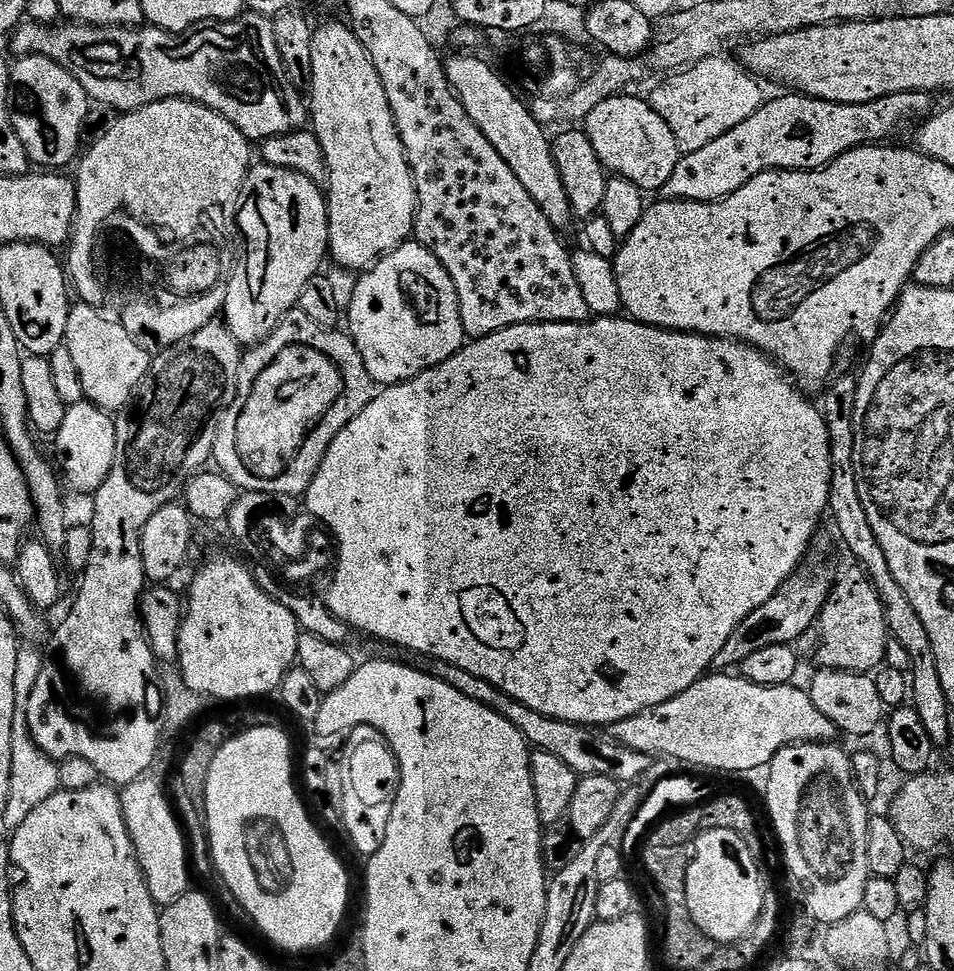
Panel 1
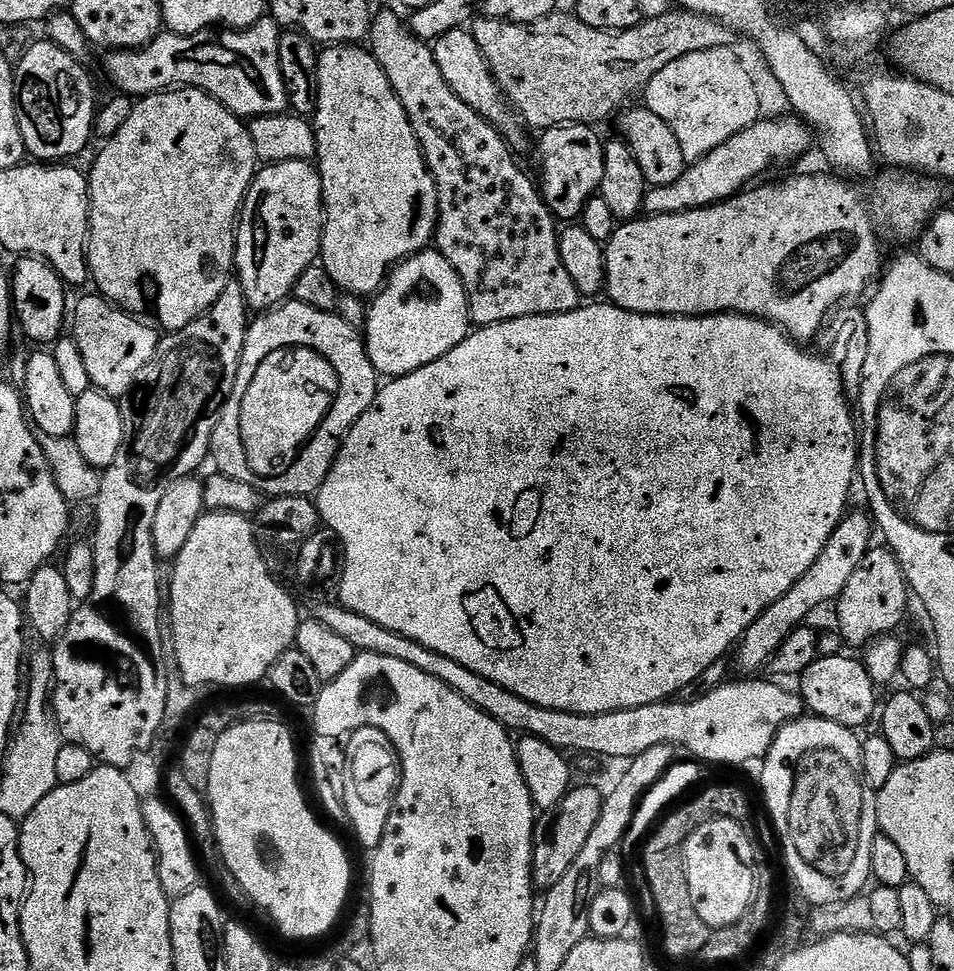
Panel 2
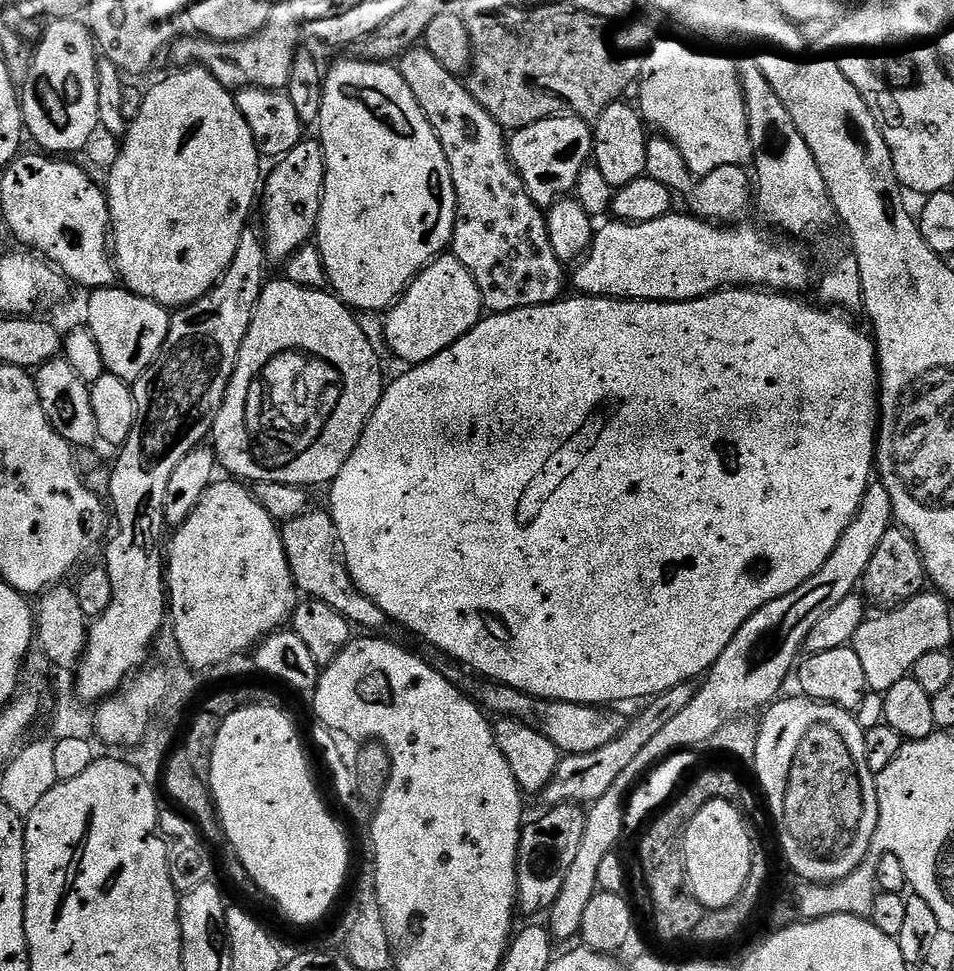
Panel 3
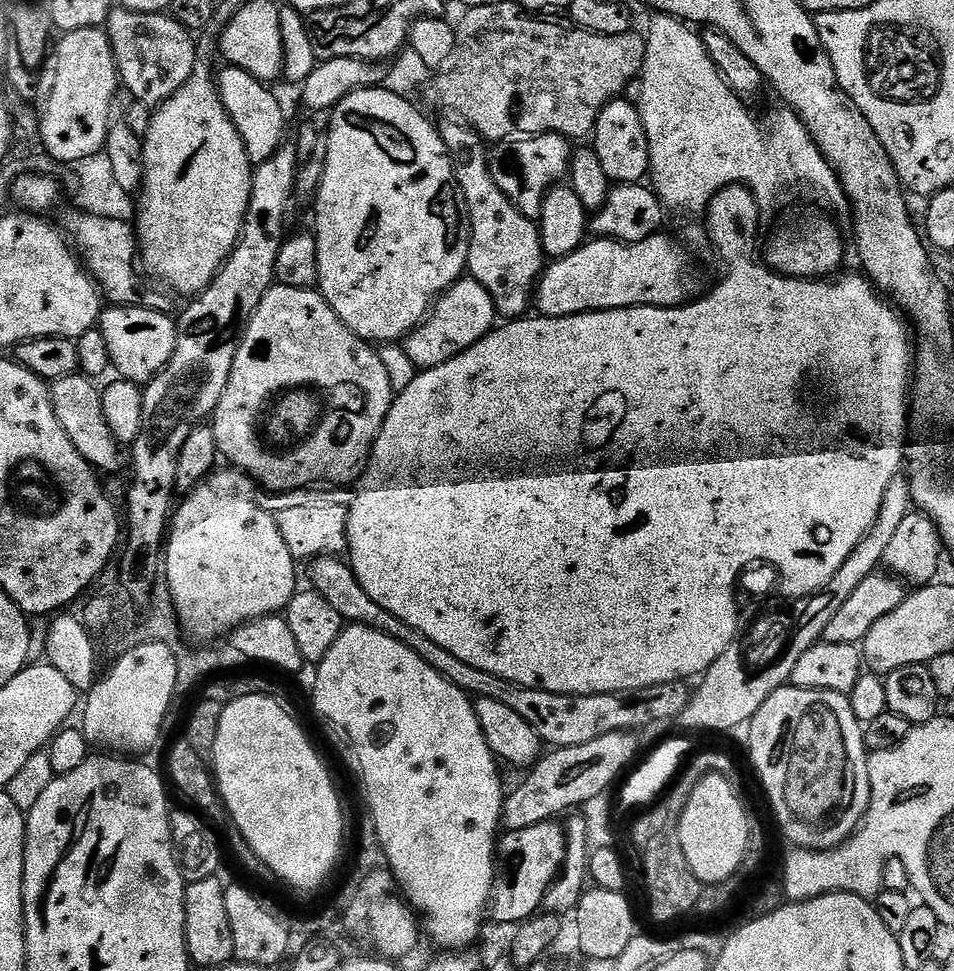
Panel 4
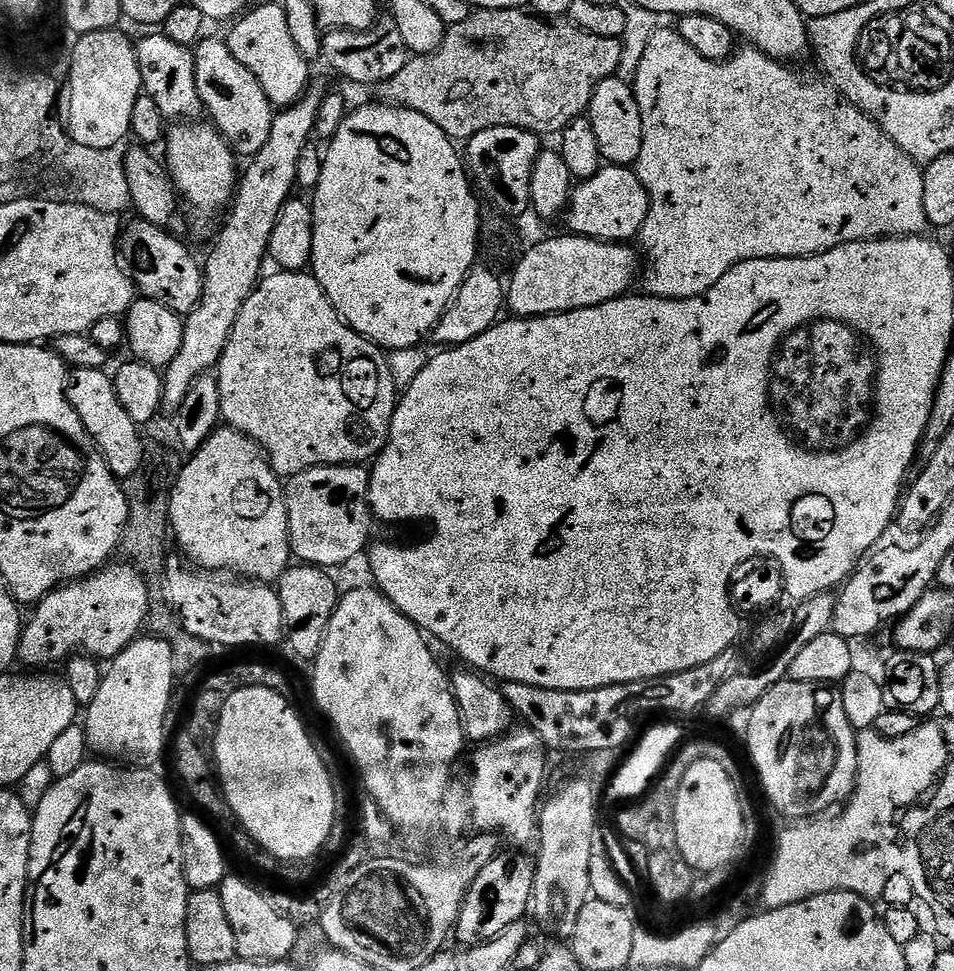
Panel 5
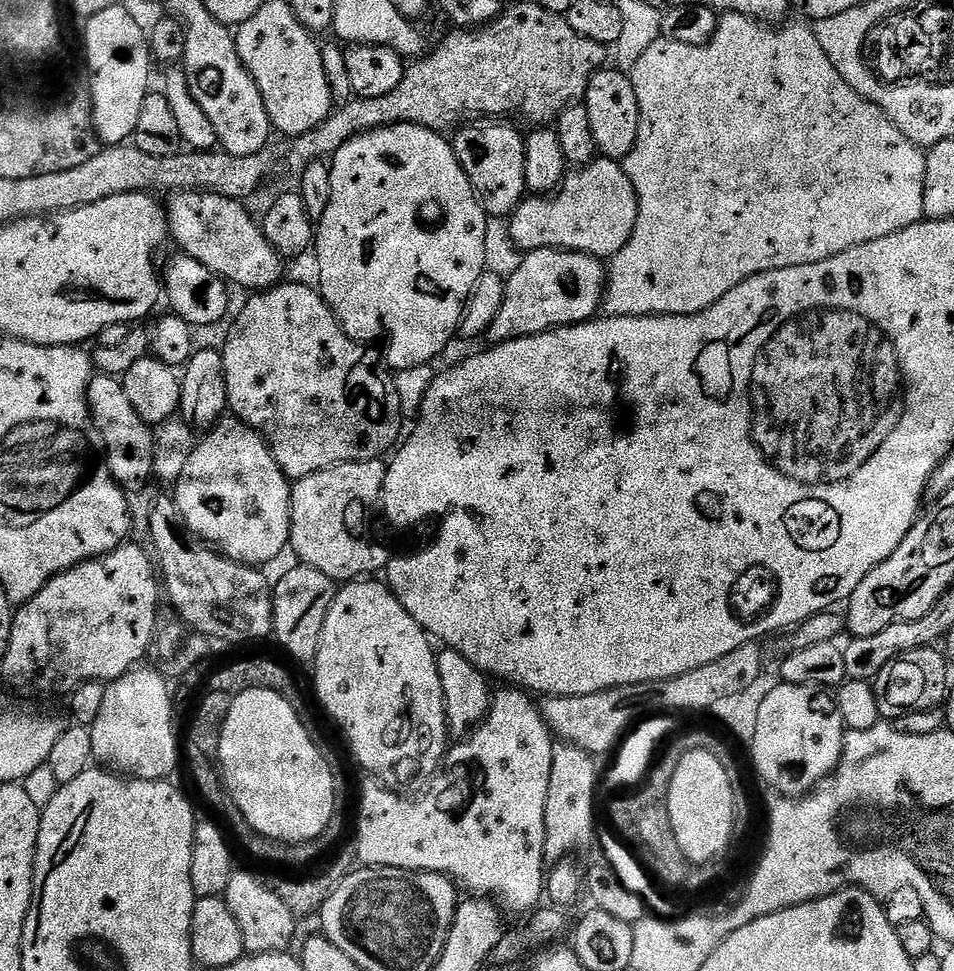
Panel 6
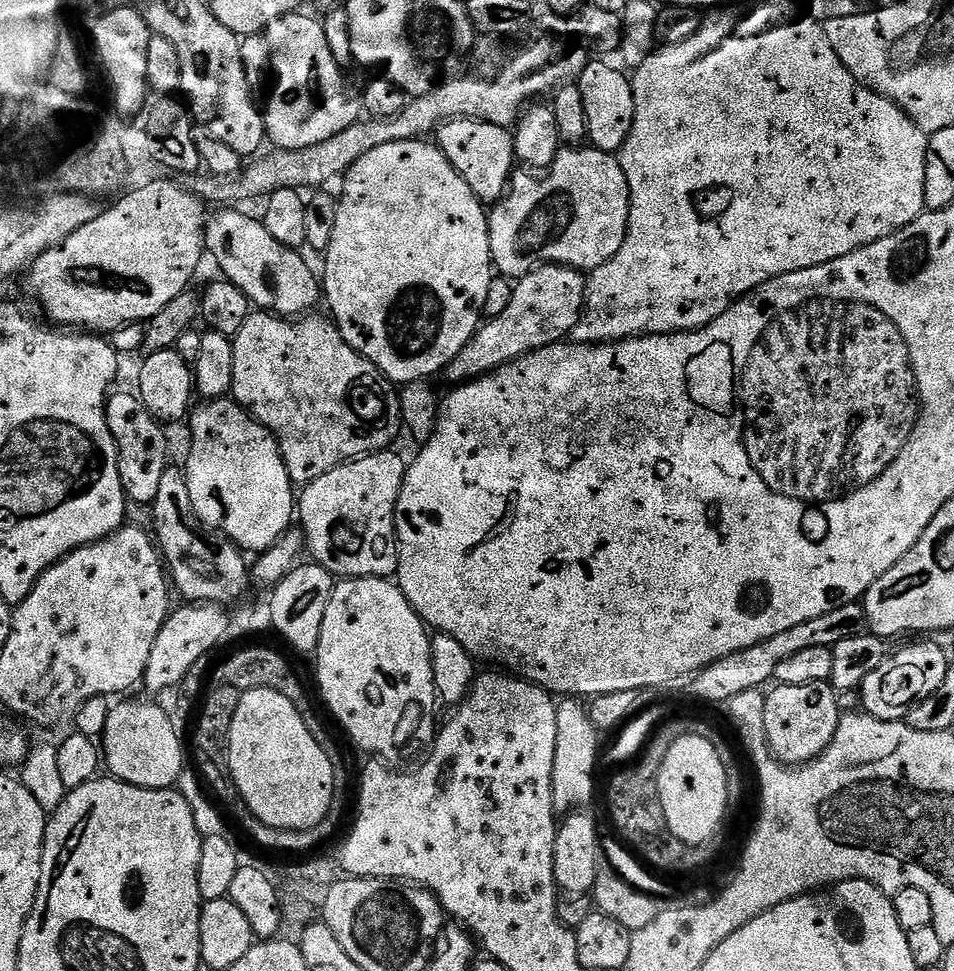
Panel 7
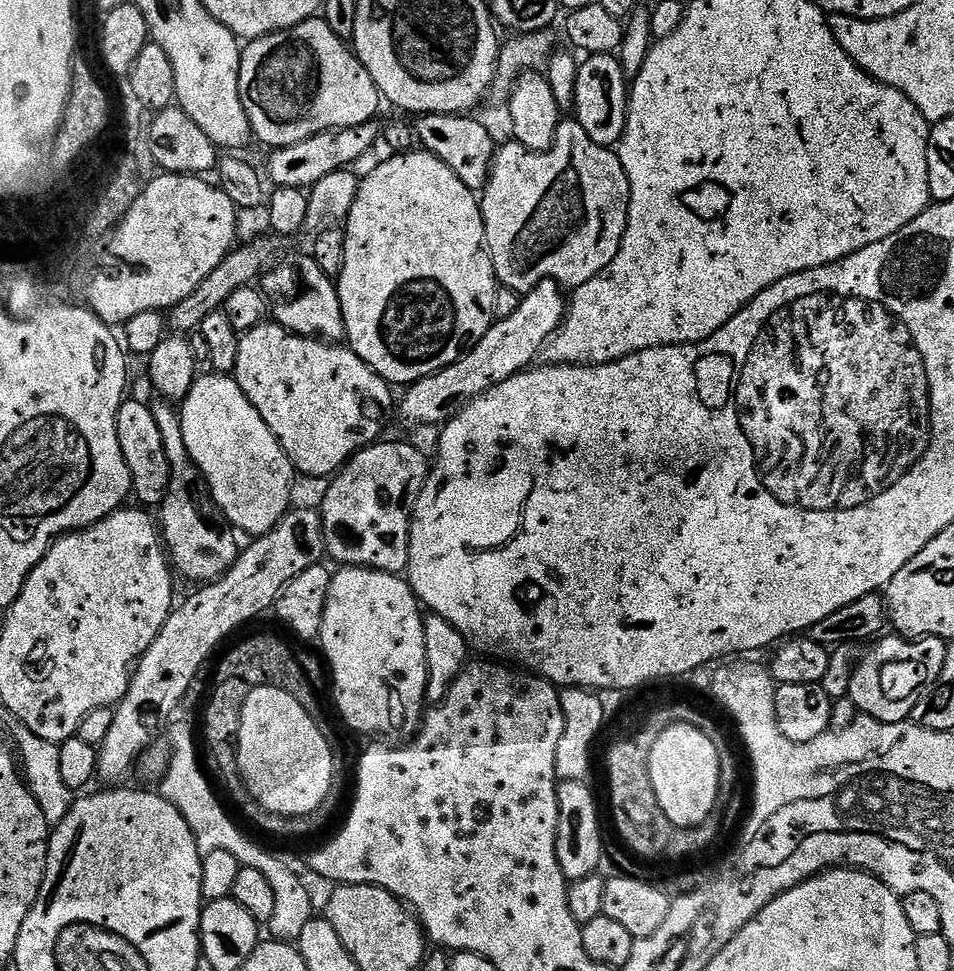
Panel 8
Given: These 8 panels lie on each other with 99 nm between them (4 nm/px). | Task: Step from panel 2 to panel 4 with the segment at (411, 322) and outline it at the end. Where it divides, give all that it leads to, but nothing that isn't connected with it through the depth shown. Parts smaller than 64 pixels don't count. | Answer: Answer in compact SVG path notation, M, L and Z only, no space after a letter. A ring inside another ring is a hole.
M460 278L440 292L428 314L404 337L402 347L414 363L420 364L416 366L441 364L462 346L491 332L497 320L496 303L483 285L473 278Z

